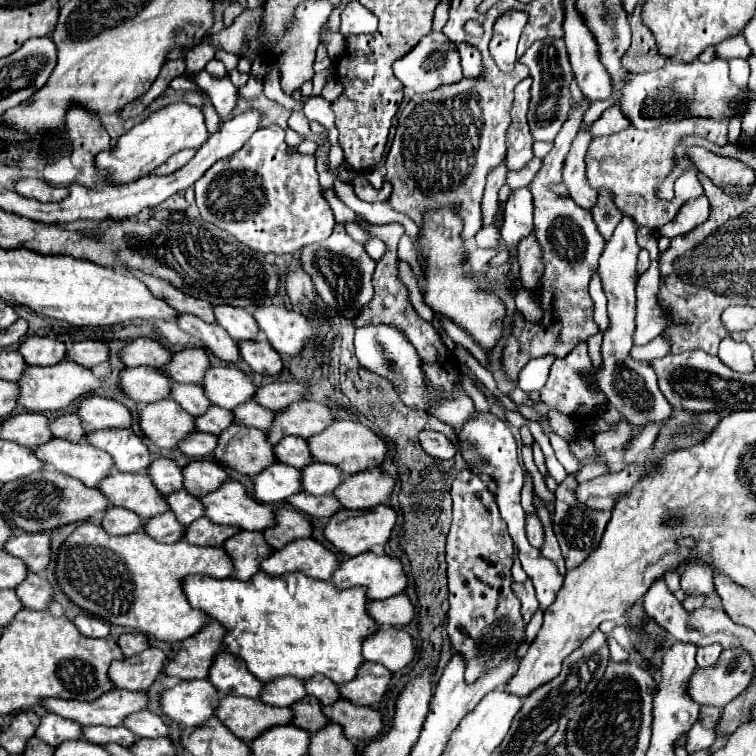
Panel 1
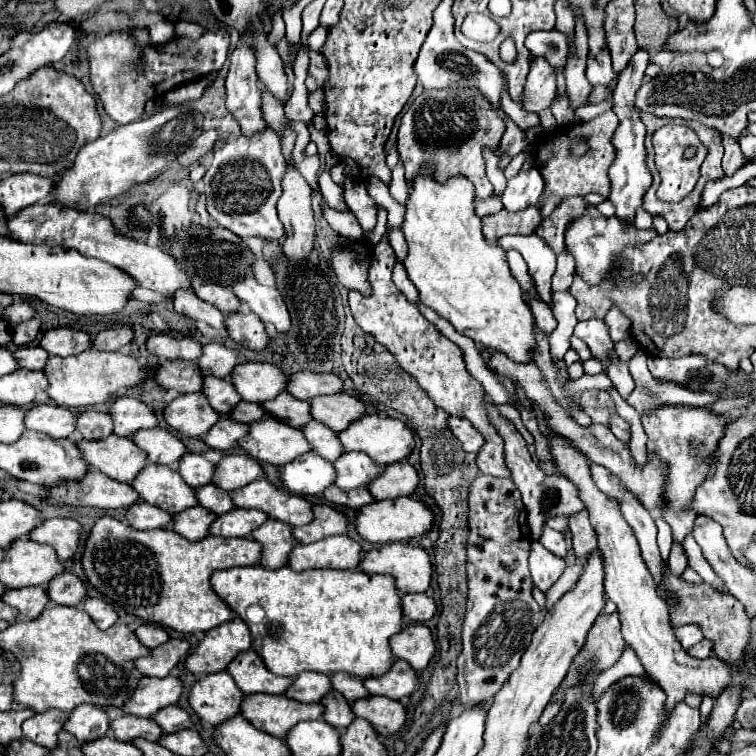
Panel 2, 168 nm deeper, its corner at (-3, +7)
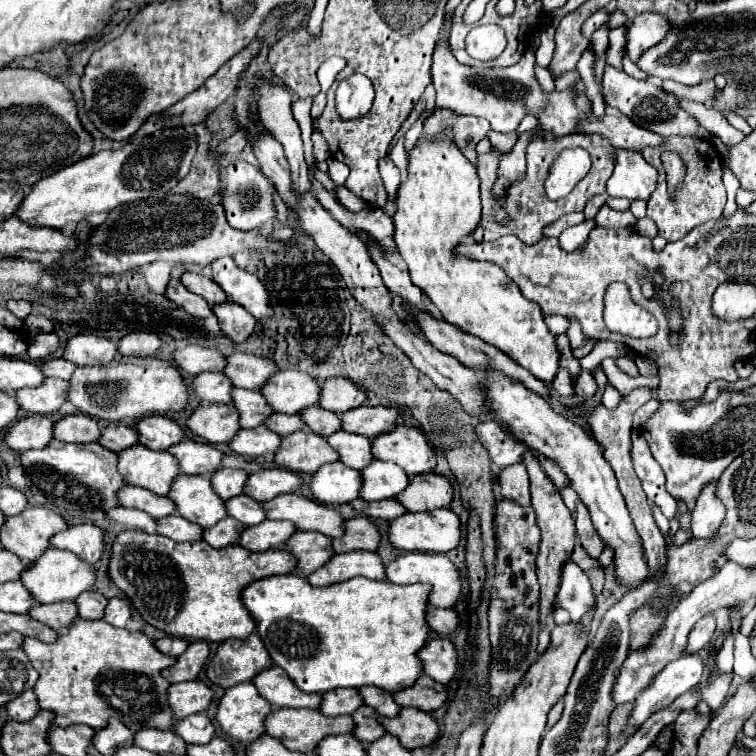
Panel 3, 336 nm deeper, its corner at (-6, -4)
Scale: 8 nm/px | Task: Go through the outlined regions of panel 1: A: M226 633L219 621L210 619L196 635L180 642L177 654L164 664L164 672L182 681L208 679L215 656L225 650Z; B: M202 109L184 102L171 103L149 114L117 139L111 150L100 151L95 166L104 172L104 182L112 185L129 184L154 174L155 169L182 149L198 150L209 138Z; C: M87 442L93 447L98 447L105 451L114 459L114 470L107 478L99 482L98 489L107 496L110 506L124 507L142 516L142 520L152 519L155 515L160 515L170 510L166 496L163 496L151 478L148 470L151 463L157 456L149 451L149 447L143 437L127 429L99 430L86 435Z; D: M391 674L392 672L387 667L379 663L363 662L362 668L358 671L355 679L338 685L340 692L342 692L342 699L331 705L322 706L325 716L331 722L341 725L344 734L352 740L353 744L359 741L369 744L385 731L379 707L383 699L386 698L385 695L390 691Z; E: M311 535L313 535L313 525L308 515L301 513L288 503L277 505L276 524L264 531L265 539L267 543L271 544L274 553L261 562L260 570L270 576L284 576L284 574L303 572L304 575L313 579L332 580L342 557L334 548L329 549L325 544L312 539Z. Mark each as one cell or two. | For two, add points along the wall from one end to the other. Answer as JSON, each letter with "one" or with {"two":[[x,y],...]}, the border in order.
{"A":"one","B":"one","C":{"two":[[115,469],[124,472],[145,472],[147,474]]},"D":{"two":[[342,698],[347,698],[355,704],[378,708]]},"E":{"two":[[310,538],[296,538],[274,550]]}}

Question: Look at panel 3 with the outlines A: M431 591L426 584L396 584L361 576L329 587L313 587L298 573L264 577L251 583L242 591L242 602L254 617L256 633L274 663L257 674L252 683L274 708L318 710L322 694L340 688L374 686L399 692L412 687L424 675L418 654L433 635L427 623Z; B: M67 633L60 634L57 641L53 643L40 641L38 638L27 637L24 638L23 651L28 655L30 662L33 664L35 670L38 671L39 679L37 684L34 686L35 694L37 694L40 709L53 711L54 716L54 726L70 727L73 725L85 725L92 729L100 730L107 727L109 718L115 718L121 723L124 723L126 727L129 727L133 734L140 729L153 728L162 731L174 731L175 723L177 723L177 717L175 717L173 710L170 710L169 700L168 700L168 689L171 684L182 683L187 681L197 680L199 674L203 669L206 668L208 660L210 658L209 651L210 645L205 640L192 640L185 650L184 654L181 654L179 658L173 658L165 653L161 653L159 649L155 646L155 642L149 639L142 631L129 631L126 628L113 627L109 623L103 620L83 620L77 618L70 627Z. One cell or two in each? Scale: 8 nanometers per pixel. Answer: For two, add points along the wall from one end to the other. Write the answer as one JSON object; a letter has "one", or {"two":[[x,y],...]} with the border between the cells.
{"A":{"two":[[273,664],[280,666],[299,689],[305,692],[321,694]]},"B":{"two":[[176,658],[161,673],[171,683]]}}

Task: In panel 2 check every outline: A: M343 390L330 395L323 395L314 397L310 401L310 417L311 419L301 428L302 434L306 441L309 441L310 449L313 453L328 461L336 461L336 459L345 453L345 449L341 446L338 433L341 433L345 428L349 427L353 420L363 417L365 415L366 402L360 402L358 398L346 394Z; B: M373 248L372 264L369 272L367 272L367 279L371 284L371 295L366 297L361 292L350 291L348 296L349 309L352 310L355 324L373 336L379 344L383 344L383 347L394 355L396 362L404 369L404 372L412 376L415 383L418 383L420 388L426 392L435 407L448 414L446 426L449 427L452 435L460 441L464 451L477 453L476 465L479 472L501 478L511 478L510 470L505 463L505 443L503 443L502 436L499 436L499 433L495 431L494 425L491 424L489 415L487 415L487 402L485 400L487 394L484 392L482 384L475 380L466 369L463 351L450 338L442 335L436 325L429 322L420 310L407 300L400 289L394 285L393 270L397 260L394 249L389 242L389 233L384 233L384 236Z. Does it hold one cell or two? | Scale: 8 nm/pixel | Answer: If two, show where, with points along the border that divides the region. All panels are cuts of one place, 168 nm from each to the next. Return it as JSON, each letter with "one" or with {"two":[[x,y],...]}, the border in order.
{"A":{"two":[[311,419],[313,418],[327,425],[337,433]]},"B":{"two":[[449,417],[460,416],[467,419],[480,433],[484,438],[484,443],[477,452]]}}

